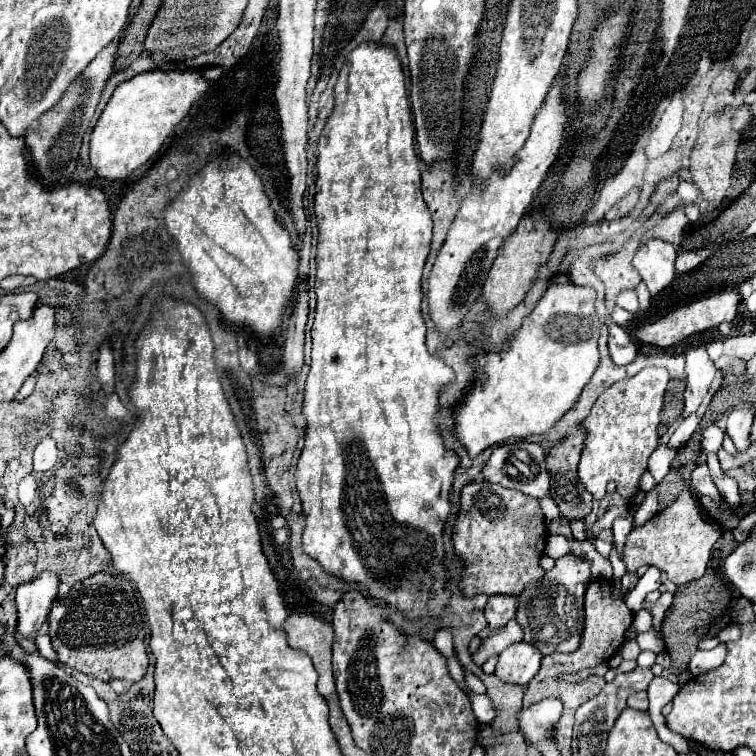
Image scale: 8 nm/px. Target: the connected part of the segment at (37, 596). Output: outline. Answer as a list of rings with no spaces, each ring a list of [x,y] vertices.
[[[43,571],[33,581],[19,585],[15,597],[19,635],[35,635],[47,621],[47,613],[51,609],[51,601],[55,601],[57,587],[59,579],[53,571]]]

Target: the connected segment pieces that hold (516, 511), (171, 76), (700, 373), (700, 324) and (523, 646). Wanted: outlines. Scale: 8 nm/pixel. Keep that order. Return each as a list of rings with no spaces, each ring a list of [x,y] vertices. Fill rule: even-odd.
[[[481,481],[481,483],[469,483],[461,491],[461,513],[457,517],[457,523],[453,527],[453,545],[455,553],[463,559],[465,571],[461,575],[461,589],[467,597],[475,593],[485,595],[515,595],[519,597],[527,585],[539,581],[543,577],[543,569],[539,565],[539,559],[545,551],[545,517],[539,507],[539,501],[535,497],[527,497],[519,491],[505,489],[501,485]]]
[[[153,71],[121,83],[91,133],[89,167],[95,171],[95,179],[127,179],[135,169],[145,165],[207,89],[209,83],[199,71]]]
[[[705,345],[689,347],[683,355],[685,355],[685,373],[687,373],[685,411],[683,411],[683,417],[685,417],[685,415],[695,413],[699,409],[701,399],[707,393],[707,389],[715,377],[715,365],[707,355]]]
[[[729,289],[729,291],[723,291],[723,293],[717,293],[717,295],[711,295],[707,299],[699,299],[699,301],[693,301],[685,307],[679,307],[671,313],[667,313],[665,317],[657,319],[655,323],[649,323],[649,325],[643,325],[641,329],[637,329],[637,337],[643,341],[643,343],[651,343],[651,345],[657,345],[657,347],[671,347],[671,345],[679,345],[683,341],[687,341],[689,337],[697,335],[697,333],[703,333],[707,329],[715,329],[717,325],[725,323],[725,321],[733,321],[737,317],[737,309],[739,309],[739,293],[735,289]]]
[[[525,641],[515,643],[507,647],[503,653],[499,653],[495,675],[505,683],[525,687],[537,675],[541,659],[543,655],[533,645],[527,645]]]

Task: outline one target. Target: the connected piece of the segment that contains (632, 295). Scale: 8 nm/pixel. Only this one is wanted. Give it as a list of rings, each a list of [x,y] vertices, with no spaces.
[[[623,291],[617,297],[617,307],[623,307],[623,309],[635,313],[639,309],[639,305],[637,305],[637,293],[635,291]]]

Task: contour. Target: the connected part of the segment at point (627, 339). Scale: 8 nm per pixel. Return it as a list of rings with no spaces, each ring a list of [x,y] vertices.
[[[615,323],[609,325],[609,353],[617,365],[629,365],[639,355],[637,343],[631,339],[631,335],[623,327]]]

